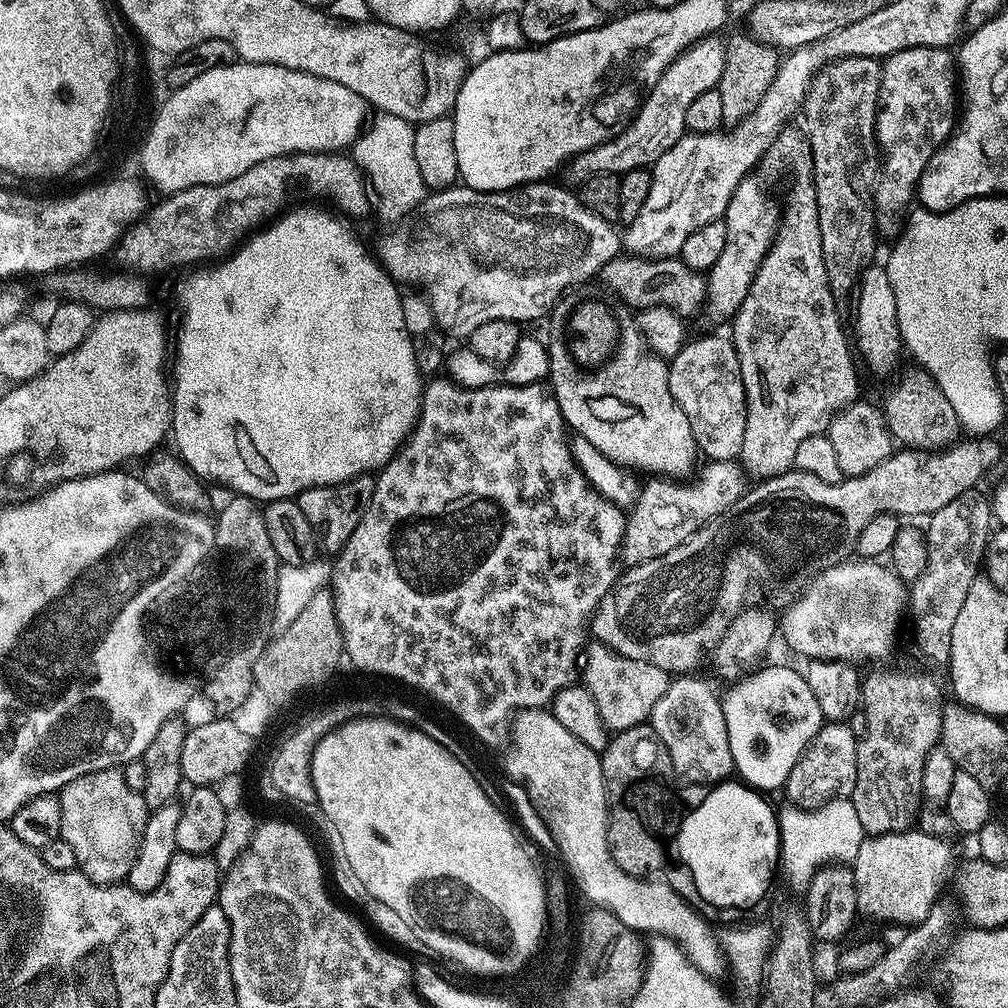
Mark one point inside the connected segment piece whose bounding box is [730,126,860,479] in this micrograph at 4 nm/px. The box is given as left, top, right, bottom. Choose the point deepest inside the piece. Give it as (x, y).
(798, 374)

